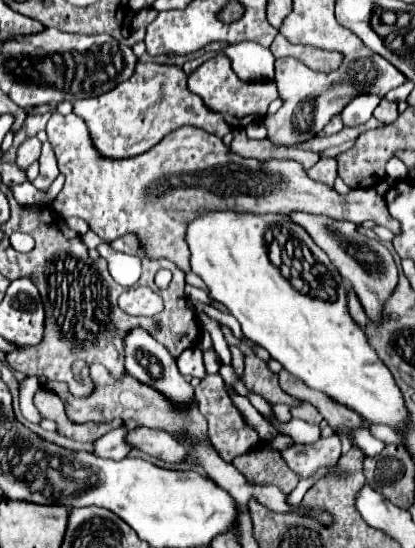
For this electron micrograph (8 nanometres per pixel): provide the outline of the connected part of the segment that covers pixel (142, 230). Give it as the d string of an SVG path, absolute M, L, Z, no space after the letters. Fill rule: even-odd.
M53 112L47 122L47 136L53 146L53 152L57 156L59 170L65 174L65 186L55 198L55 210L59 216L79 216L83 218L89 228L103 240L113 242L115 238L121 238L125 234L135 234L139 238L139 246L145 252L149 260L165 258L173 262L179 270L189 272L189 258L191 252L187 248L187 224L195 216L203 216L203 212L251 212L251 214L267 214L267 212L311 212L311 214L327 214L335 220L349 220L357 226L365 220L373 220L377 226L389 228L395 236L399 234L399 222L389 216L385 200L375 194L373 188L357 188L351 190L347 196L339 196L333 188L313 182L303 166L293 160L269 160L259 162L251 158L241 158L235 152L231 152L221 138L203 132L195 126L181 126L175 132L171 132L167 138L161 140L161 144L153 146L149 152L143 152L135 158L127 160L107 160L105 156L99 156L99 152L93 146L91 134L87 134L87 124L81 116L75 114L59 114Z

